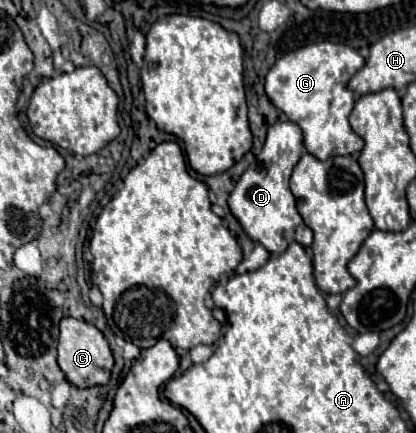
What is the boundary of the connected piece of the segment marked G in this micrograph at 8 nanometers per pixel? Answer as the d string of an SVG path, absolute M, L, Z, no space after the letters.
M321 41L283 55L265 77L265 91L269 99L291 121L299 123L307 151L321 161L335 155L357 155L363 149L363 139L349 125L349 115L357 97L347 89L349 79L363 65L365 59L353 47Z

